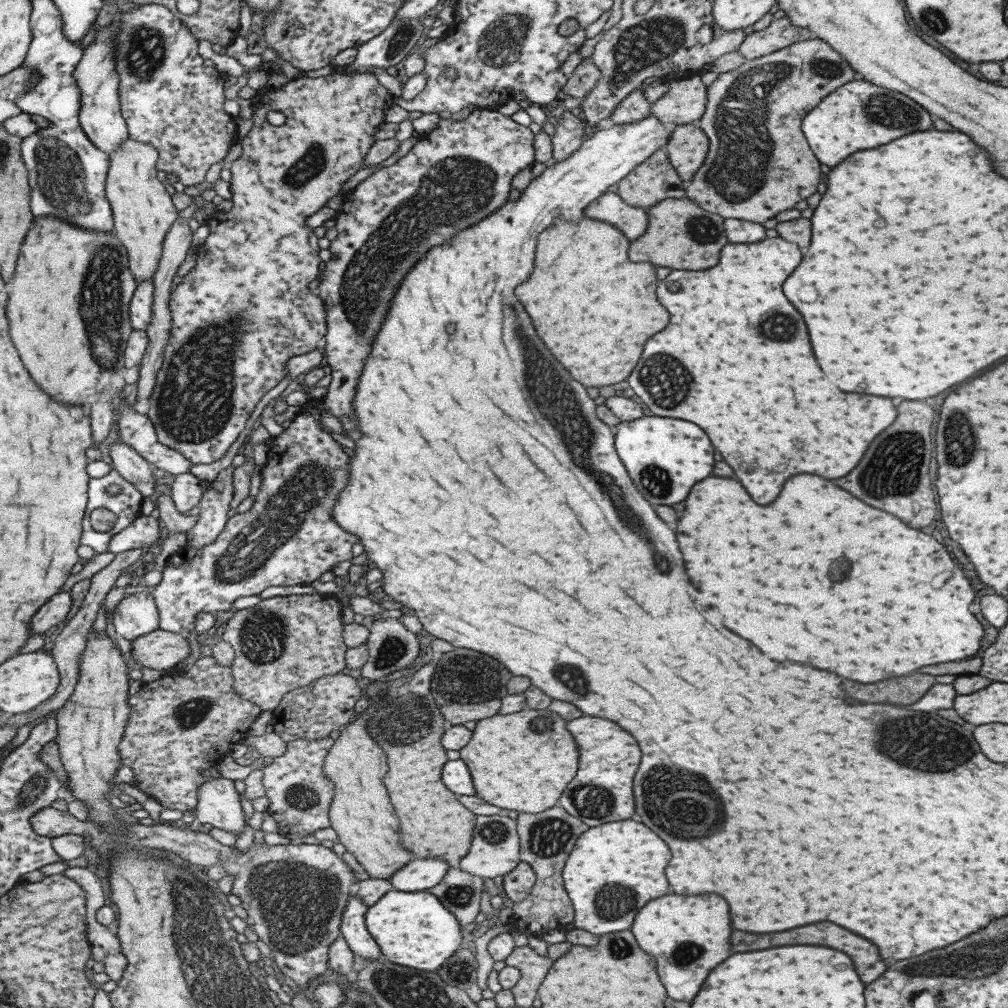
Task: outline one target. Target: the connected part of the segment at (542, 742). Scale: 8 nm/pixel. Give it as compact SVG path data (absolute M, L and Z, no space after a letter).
M526 708L525 710L520 710L513 714L499 714L497 712L497 714L490 716L490 718L479 720L475 724L469 742L465 744L463 748L460 748L458 752L459 758L466 764L467 770L469 771L473 790L475 791L474 795L487 802L487 804L501 808L504 812L507 810L515 810L517 813L526 812L527 814L537 814L555 806L557 800L559 800L559 796L561 796L561 792L563 792L563 788L565 788L565 784L575 776L575 768L577 768L577 750L575 750L573 738L571 738L571 734L565 730L563 720L548 708L544 708L543 710Z

